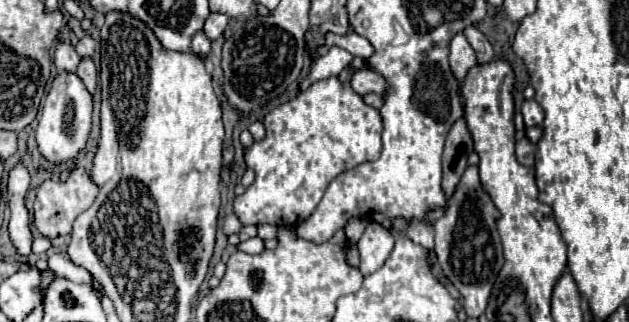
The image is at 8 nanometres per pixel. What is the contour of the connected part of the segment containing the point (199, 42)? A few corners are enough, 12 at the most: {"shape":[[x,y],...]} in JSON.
{"shape":[[203,30],[193,34],[191,50],[209,60],[211,44]]}

